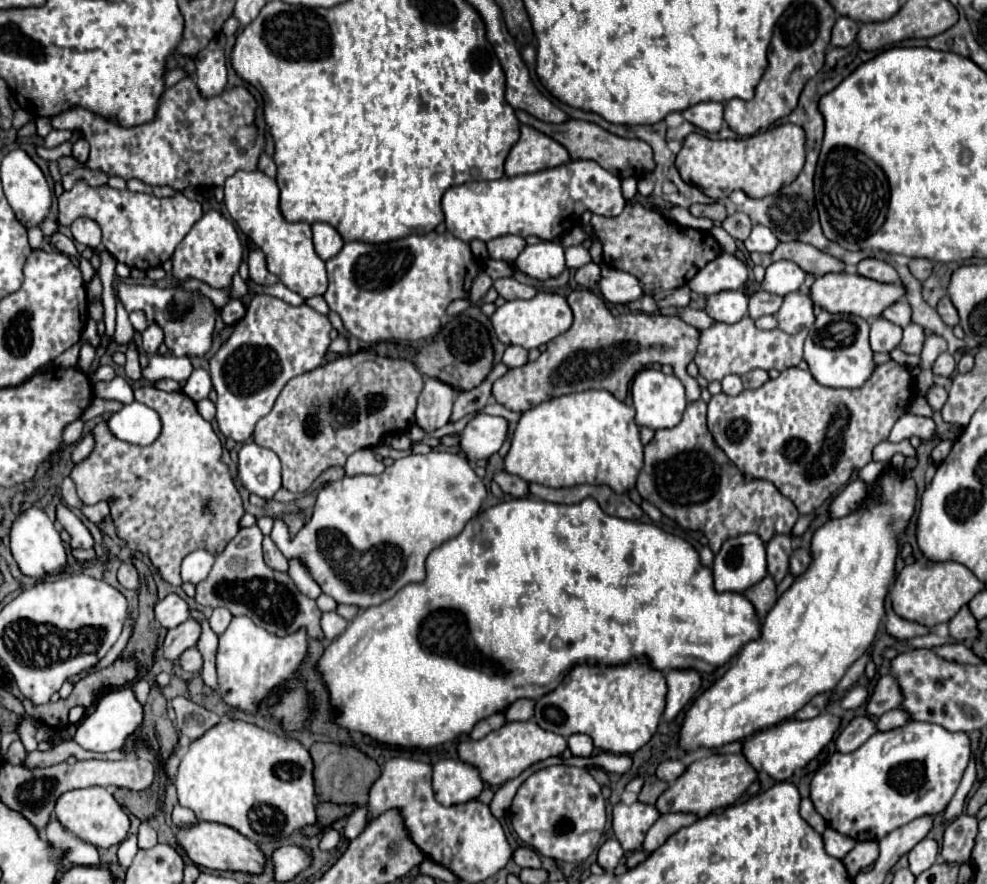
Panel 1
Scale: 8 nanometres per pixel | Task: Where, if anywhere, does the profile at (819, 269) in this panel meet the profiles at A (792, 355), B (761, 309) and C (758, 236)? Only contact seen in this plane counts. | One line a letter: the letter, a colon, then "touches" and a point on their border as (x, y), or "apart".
A: apart
B: apart
C: touches (769, 252)

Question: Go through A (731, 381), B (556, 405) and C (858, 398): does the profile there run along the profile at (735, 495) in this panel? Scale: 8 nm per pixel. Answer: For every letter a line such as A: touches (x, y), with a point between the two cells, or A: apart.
A: apart
B: touches (641, 466)
C: touches (741, 470)

